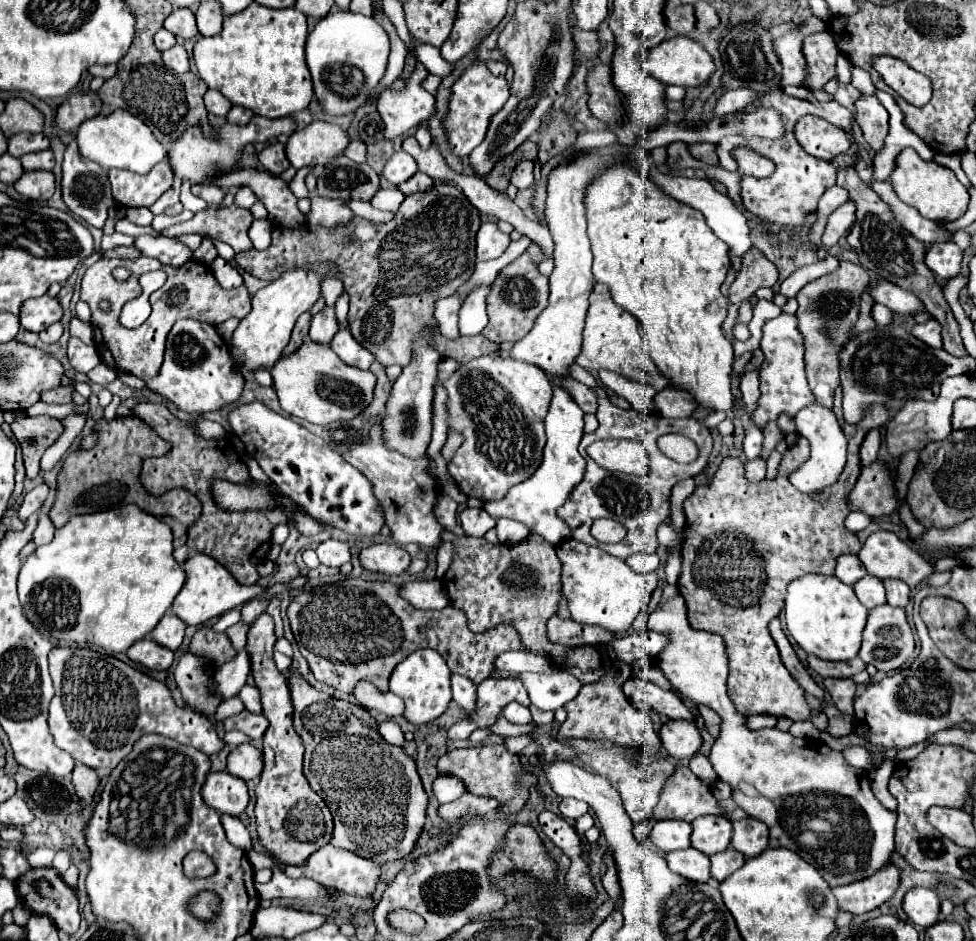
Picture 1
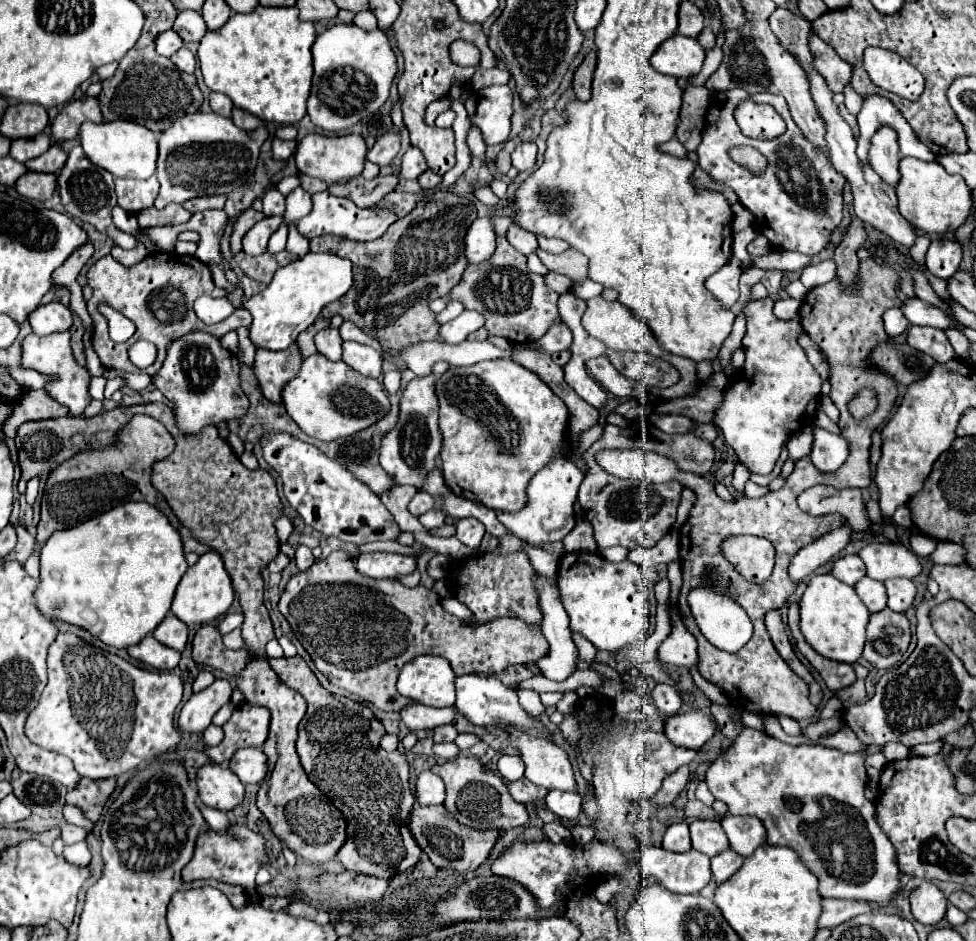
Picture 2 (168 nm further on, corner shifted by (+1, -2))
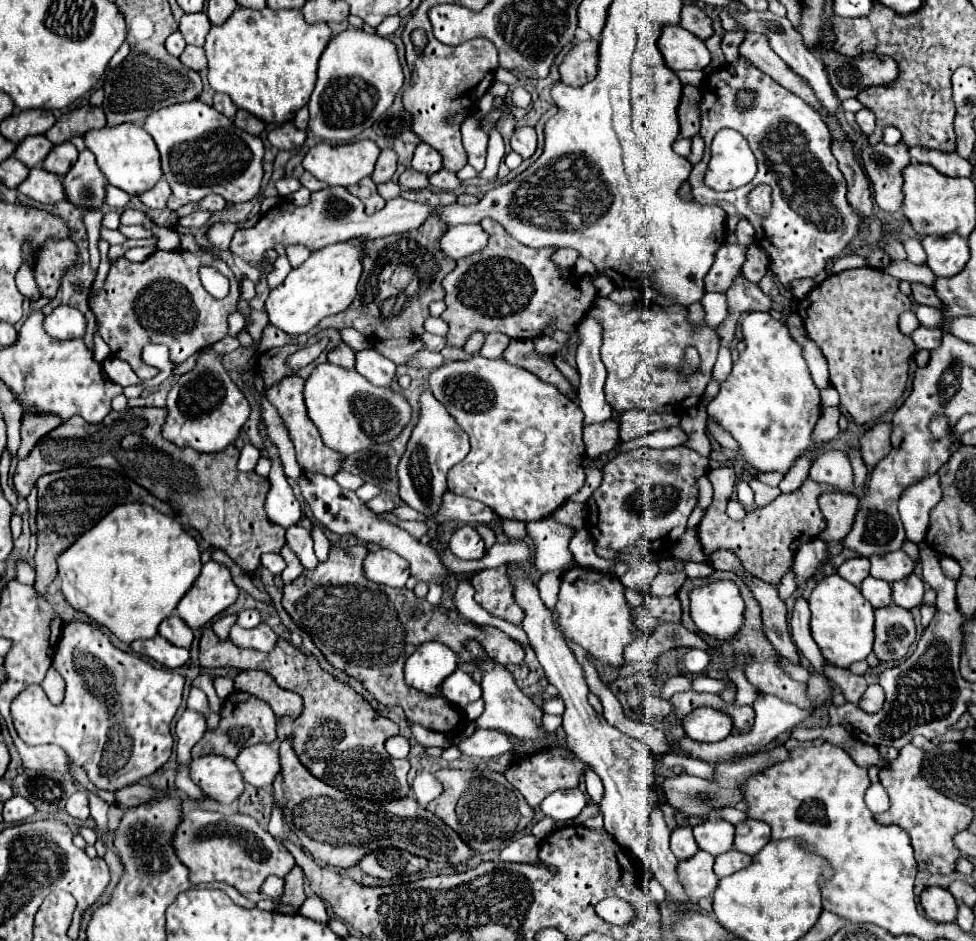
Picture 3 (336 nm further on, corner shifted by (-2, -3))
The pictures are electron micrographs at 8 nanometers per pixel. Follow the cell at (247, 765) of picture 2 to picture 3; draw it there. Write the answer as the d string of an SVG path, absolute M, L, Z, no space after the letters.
M257 743L253 747L245 747L235 759L245 783L253 787L271 785L279 775L279 743Z

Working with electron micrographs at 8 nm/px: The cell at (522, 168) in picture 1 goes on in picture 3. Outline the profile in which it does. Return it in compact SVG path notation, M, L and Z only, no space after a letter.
M517 127L509 139L509 145L523 159L529 159L537 147L537 135L533 127Z

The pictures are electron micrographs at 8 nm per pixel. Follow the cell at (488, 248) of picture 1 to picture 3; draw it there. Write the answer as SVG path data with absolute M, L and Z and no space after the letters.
M457 225L449 227L441 237L441 251L449 259L461 259L471 253L477 253L485 247L487 235L481 225Z

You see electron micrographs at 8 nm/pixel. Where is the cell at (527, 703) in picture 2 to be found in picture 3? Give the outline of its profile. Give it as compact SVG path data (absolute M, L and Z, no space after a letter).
M507 563L507 575L513 585L515 601L525 611L521 627L527 633L527 639L544 669L546 679L558 689L564 701L562 728L567 734L567 745L575 751L575 755L581 761L589 763L591 769L601 777L605 785L605 797L599 809L605 817L605 829L615 837L619 845L627 847L627 839L629 835L635 835L635 827L641 827L647 833L649 815L655 807L659 807L659 797L657 797L655 779L653 779L655 761L641 741L627 737L625 733L605 723L605 719L599 717L593 711L593 707L587 703L589 687L585 683L583 667L575 659L573 651L565 645L559 629L555 627L553 613L541 601L539 589L529 577L529 571L523 569L519 563Z

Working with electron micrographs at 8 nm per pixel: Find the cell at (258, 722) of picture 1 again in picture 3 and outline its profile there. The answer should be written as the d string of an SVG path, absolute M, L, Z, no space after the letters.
M235 691L233 695L229 695L223 701L221 721L219 721L217 729L207 729L205 737L201 737L201 741L197 741L197 745L193 747L193 757L201 757L207 753L219 753L229 759L235 759L237 753L241 753L241 749L245 749L245 747L251 747L255 743L275 741L277 739L275 723L277 723L277 717L265 701L261 701L259 697L253 697L251 693Z

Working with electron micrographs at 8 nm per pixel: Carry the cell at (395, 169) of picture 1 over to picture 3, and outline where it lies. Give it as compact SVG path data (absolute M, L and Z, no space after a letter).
M421 143L421 145L415 149L411 167L417 169L417 171L423 171L423 173L427 173L427 175L431 175L431 173L437 173L437 171L443 169L443 157L441 157L441 153L437 153L431 145Z

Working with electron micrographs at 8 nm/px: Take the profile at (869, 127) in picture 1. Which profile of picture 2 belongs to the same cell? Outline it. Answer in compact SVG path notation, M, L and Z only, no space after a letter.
M880 126L872 140L870 140L870 164L872 170L882 176L884 182L896 184L900 174L898 174L898 162L900 162L900 150L896 142L896 132L890 126Z

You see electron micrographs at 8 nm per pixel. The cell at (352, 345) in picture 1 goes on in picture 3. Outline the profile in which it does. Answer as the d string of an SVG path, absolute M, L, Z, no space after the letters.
M363 349L357 355L357 363L355 369L373 385L377 387L389 387L391 381L395 379L395 371L397 367L393 365L393 361L385 359L381 353L377 353L375 349Z

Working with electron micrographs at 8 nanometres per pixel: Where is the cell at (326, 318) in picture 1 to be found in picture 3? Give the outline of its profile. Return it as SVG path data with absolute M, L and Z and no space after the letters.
M345 343L337 345L335 349L331 349L327 357L329 357L329 361L333 365L339 365L343 369L353 369L353 365L355 365L355 351Z

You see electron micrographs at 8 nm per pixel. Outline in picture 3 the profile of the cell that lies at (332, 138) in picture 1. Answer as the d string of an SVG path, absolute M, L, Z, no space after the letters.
M357 141L357 143L345 143L345 145L319 143L307 151L307 155L303 159L303 167L305 167L305 171L313 173L319 181L325 181L327 185L349 187L373 173L379 153L381 153L381 149L373 141Z

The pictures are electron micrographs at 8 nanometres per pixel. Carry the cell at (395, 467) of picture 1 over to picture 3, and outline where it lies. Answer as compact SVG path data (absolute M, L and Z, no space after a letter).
M339 471L335 477L333 477L341 487L345 487L345 489L351 489L351 491L355 491L355 489L359 489L361 485L363 485L363 481L361 481L361 477L357 477L357 475L351 475L351 473L347 473L347 471Z

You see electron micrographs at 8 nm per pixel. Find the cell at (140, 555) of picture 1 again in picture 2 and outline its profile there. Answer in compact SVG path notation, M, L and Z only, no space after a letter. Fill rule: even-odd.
M124 502L74 528L58 530L48 538L40 554L40 582L36 584L34 600L42 616L54 622L80 626L106 646L128 648L152 634L168 614L176 586L186 570L188 564L184 560L180 534L170 526L166 516L146 502ZM84 610L92 610L98 616L96 624L84 620Z

